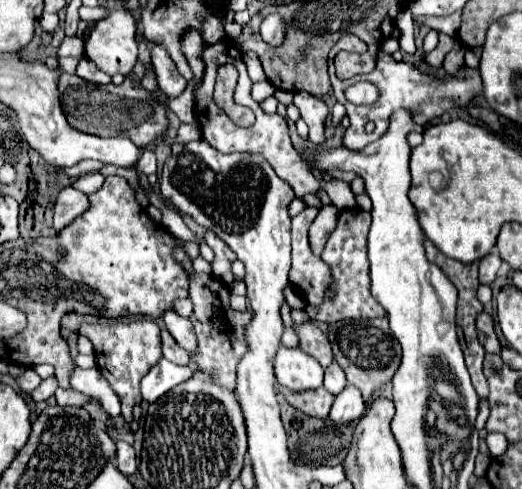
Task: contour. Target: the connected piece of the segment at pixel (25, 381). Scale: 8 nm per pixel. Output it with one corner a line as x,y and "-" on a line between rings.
27,368
17,376
17,384
19,384
21,392
25,392
25,394
31,394
39,386
39,382
41,382
41,378
37,376
37,372
33,368

